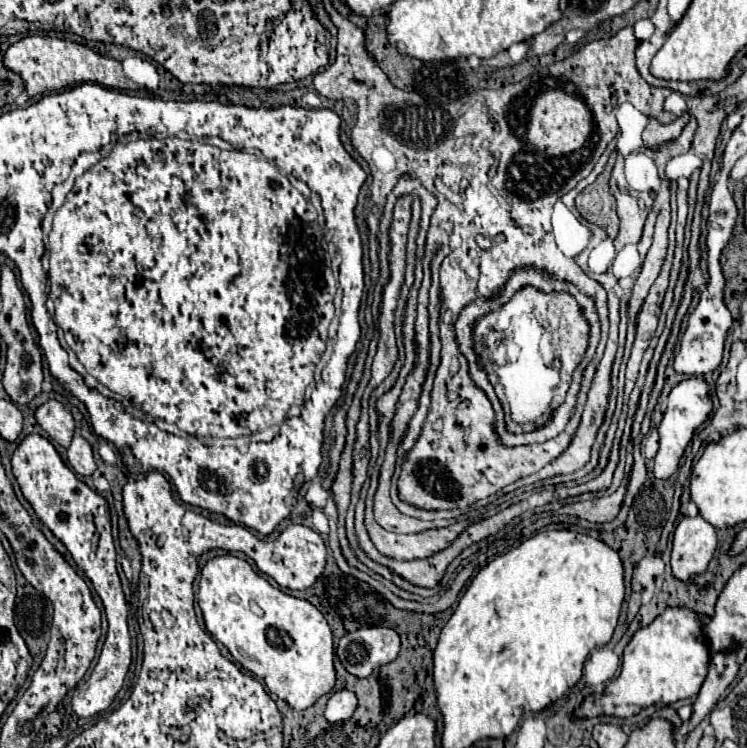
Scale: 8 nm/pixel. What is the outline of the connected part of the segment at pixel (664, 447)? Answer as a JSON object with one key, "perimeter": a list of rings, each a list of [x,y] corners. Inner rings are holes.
{"perimeter":[[[688,378],[688,380],[682,380],[678,386],[672,388],[670,396],[668,396],[668,408],[664,412],[664,418],[662,418],[662,424],[658,426],[658,434],[660,434],[660,450],[654,458],[654,476],[656,478],[670,478],[676,470],[678,470],[678,464],[680,464],[680,458],[688,446],[688,442],[692,440],[692,434],[696,428],[700,428],[710,412],[712,412],[714,404],[712,404],[712,396],[710,396],[710,386],[706,380],[702,378]]]}

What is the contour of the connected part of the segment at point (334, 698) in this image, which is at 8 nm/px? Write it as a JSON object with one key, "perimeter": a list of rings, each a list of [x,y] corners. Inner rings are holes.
{"perimeter":[[[342,688],[338,692],[334,692],[328,700],[328,706],[326,706],[326,718],[330,724],[336,724],[336,722],[342,722],[342,720],[348,720],[354,710],[358,706],[358,700],[356,700],[356,694]]]}

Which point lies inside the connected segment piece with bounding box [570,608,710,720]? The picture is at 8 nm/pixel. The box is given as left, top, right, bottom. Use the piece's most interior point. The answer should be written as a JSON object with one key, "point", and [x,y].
{"point":[666,661]}

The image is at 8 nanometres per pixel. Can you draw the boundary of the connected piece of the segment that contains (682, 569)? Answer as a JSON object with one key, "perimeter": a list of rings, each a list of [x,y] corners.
{"perimeter":[[[702,516],[684,518],[674,532],[672,542],[672,574],[688,582],[706,572],[716,550],[716,530]]]}

